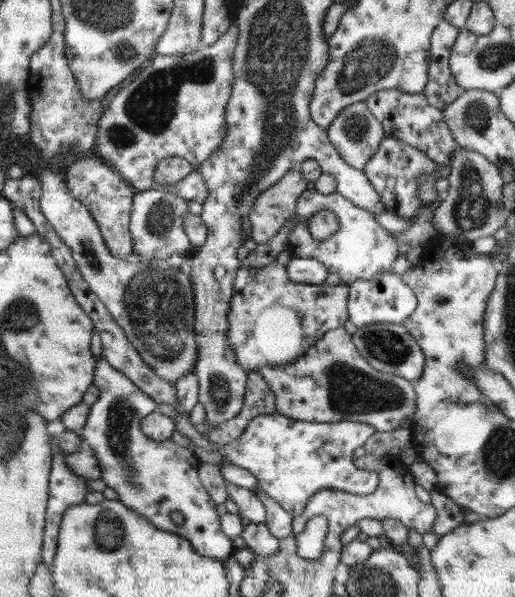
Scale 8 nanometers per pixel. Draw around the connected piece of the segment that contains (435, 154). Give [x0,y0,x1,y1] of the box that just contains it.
[365,89,458,165]

